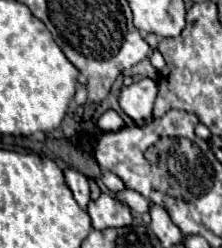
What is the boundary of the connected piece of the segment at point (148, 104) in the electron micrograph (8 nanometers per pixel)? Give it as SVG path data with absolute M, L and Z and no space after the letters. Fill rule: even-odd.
M146 77L122 89L120 107L136 125L144 125L152 119L152 107L156 95L158 95L158 83Z

